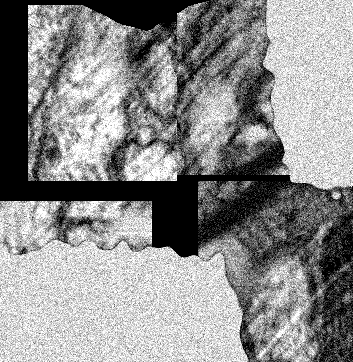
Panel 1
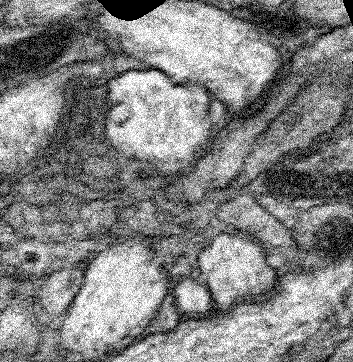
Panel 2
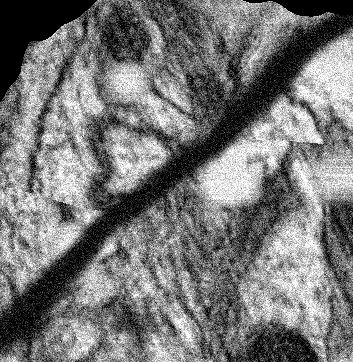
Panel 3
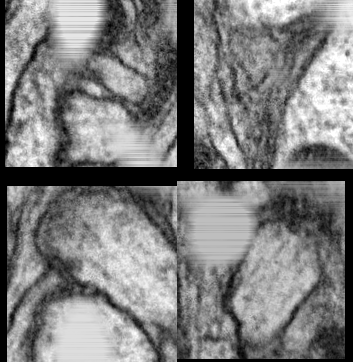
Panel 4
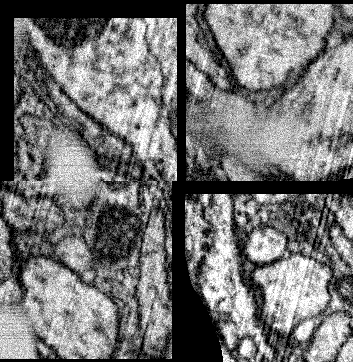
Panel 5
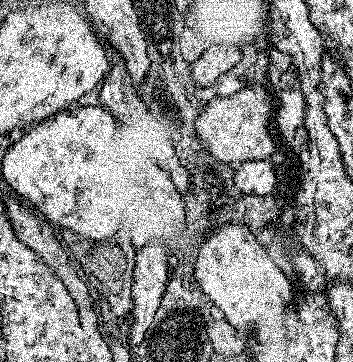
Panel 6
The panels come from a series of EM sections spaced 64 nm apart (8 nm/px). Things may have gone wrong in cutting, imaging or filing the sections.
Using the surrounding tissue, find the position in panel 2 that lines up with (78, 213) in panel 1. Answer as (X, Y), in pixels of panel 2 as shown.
(219, 290)

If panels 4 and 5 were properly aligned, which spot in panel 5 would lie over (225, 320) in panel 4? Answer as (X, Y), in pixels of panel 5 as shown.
(15, 296)

